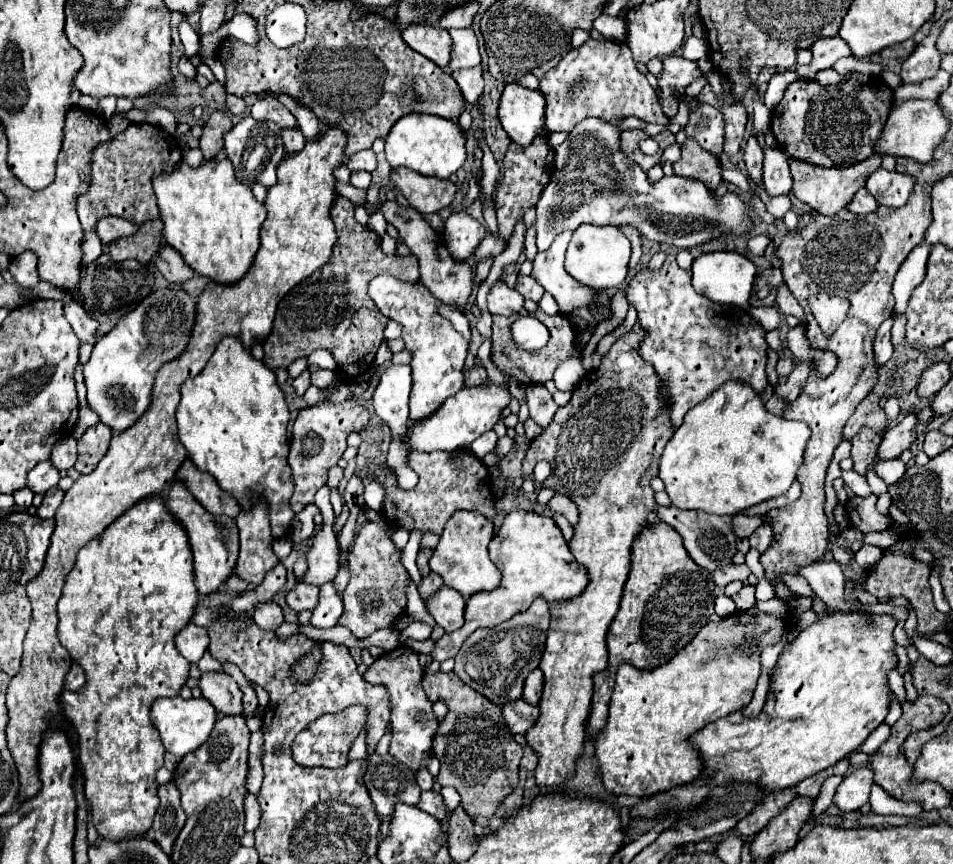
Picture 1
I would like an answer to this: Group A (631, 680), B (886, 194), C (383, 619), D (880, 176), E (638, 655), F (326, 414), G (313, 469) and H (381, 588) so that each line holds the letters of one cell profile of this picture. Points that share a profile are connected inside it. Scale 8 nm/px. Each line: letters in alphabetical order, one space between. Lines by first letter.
A
B D
C H
E
F G

